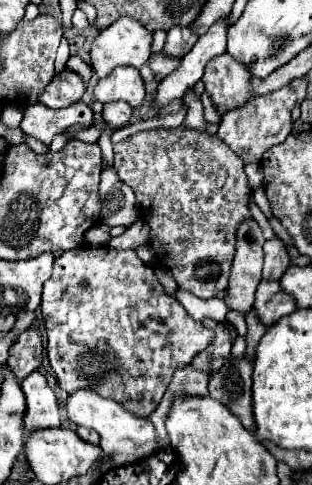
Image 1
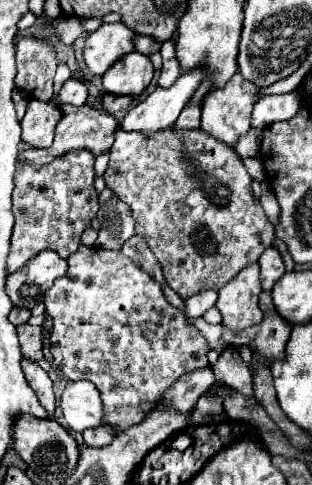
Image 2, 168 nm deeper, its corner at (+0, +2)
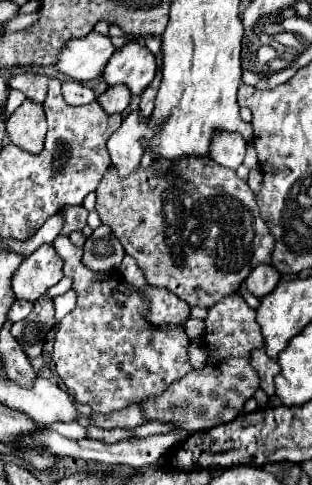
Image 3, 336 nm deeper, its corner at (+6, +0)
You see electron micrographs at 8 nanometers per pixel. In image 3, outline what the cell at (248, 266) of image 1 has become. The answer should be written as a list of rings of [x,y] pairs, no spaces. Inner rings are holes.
[[[233,293],[209,309],[205,317],[203,345],[207,361],[203,369],[193,369],[185,377],[173,381],[161,395],[147,397],[139,403],[147,421],[161,421],[185,431],[205,431],[221,423],[233,421],[247,399],[259,389],[259,375],[251,367],[251,353],[263,347],[261,327],[255,321],[255,311],[243,301],[239,293]]]

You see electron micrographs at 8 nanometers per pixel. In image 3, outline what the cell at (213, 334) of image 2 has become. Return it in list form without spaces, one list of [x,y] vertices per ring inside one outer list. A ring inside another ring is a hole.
[[[127,255],[127,257],[123,259],[123,263],[121,263],[119,271],[121,271],[123,279],[125,279],[127,283],[131,283],[133,287],[143,289],[143,287],[147,285],[147,281],[145,281],[145,277],[143,277],[143,273],[141,273],[141,269],[137,267],[137,263],[135,263],[135,259],[133,259],[133,257],[129,257],[129,255]]]

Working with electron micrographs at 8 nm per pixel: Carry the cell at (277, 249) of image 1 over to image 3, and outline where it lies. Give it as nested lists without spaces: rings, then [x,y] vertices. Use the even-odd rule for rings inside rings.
[[[259,265],[245,279],[245,285],[247,285],[249,293],[253,293],[257,299],[261,299],[263,295],[271,293],[277,287],[279,279],[281,279],[281,275],[271,265]]]

